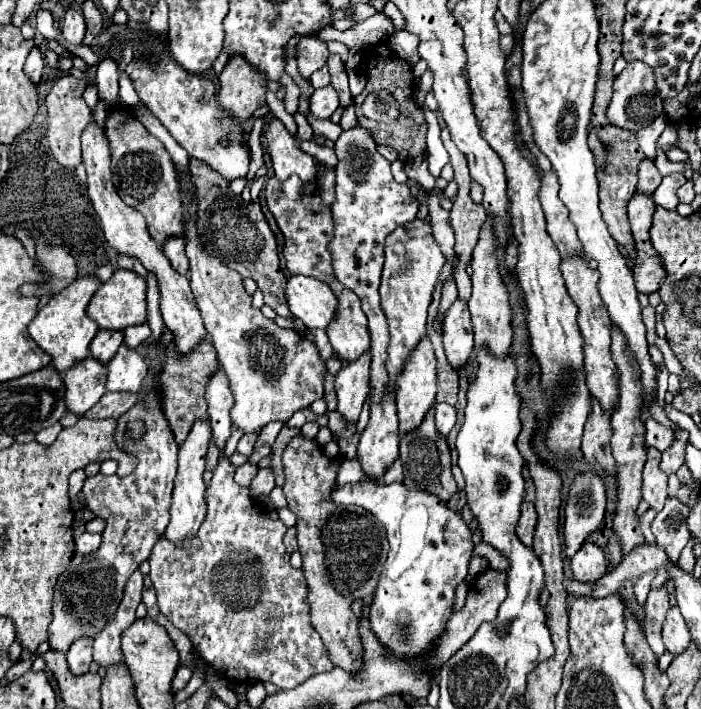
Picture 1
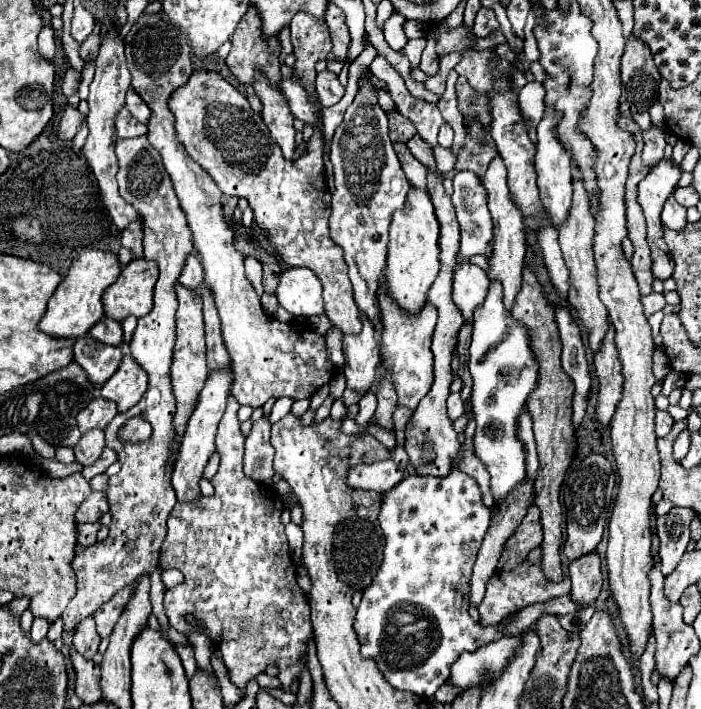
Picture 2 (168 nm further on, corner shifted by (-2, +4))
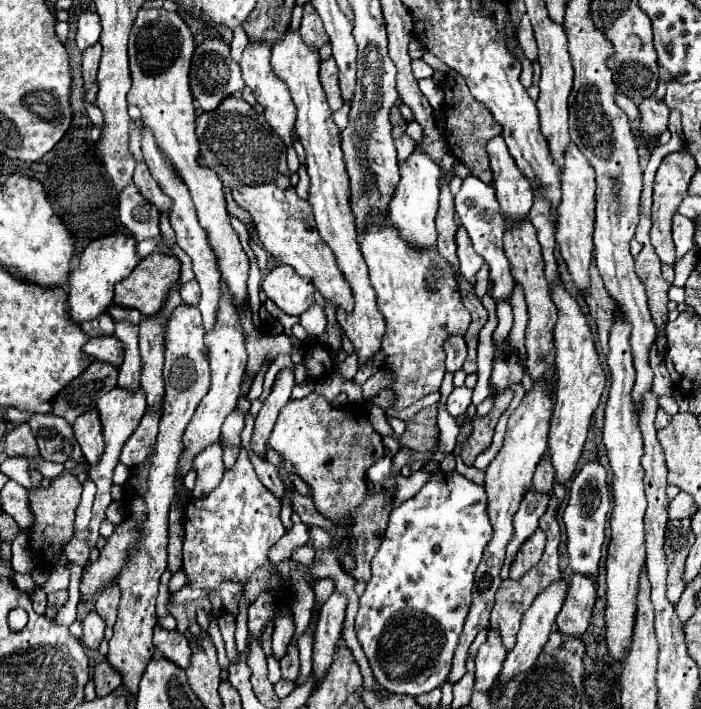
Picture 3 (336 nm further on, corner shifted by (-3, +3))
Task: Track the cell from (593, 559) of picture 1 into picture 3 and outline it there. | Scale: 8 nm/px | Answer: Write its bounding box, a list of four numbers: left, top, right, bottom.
[557,575,597,637]

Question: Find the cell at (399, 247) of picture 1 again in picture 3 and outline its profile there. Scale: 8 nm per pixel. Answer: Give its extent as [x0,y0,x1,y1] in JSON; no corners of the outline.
[389,151,441,249]

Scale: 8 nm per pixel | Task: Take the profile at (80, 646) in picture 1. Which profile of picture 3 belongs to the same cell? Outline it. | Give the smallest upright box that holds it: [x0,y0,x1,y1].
[81,609,105,649]

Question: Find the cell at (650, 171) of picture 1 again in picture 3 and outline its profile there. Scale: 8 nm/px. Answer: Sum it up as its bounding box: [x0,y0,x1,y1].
[639,95,669,137]

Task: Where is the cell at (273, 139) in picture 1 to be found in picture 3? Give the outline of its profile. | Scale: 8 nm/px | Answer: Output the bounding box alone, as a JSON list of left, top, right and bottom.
[241,43,295,145]

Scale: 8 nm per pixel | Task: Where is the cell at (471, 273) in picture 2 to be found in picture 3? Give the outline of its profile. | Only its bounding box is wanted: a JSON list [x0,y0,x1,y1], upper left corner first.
[455,225,485,285]

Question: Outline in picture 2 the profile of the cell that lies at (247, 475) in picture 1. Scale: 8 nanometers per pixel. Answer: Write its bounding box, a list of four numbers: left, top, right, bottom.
[244,418,274,482]

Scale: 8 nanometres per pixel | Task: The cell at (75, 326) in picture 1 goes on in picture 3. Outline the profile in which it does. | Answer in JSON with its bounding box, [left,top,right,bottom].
[69,235,139,323]

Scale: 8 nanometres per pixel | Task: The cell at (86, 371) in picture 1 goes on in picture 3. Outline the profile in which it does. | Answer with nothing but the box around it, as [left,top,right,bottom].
[83,335,123,365]

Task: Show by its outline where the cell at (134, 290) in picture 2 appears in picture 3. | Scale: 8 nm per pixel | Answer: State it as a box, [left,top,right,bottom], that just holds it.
[113,251,181,315]

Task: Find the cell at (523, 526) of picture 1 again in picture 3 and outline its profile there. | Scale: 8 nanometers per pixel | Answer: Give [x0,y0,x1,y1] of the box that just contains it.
[509,529,545,581]

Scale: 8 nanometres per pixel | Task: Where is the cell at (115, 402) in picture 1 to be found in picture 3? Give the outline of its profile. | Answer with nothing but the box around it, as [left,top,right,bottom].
[73,409,103,465]

